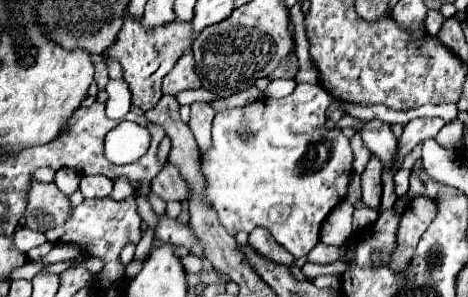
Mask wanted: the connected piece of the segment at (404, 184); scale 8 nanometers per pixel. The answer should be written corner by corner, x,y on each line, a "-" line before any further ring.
401,168
395,174
395,192
403,194
403,192
407,192
407,188
409,188
409,170

